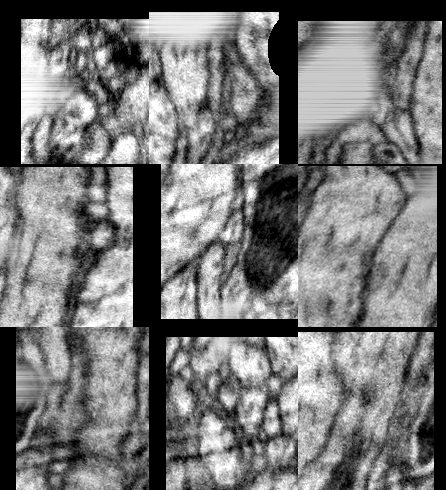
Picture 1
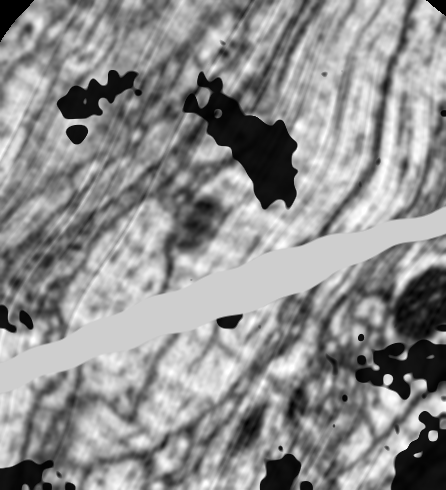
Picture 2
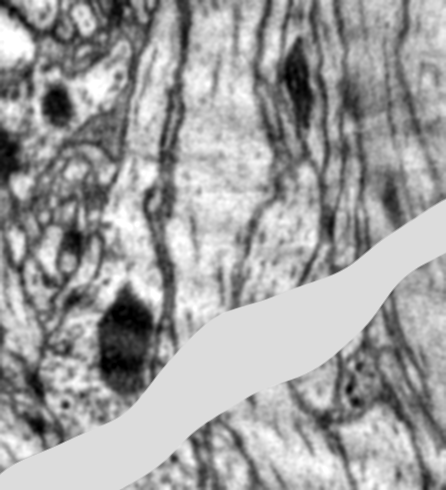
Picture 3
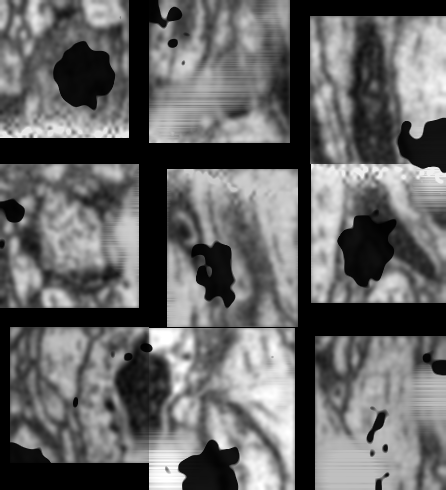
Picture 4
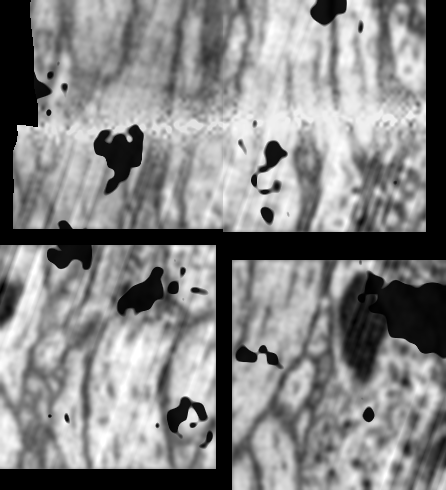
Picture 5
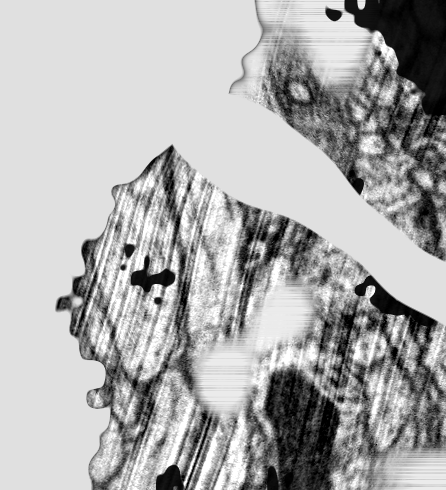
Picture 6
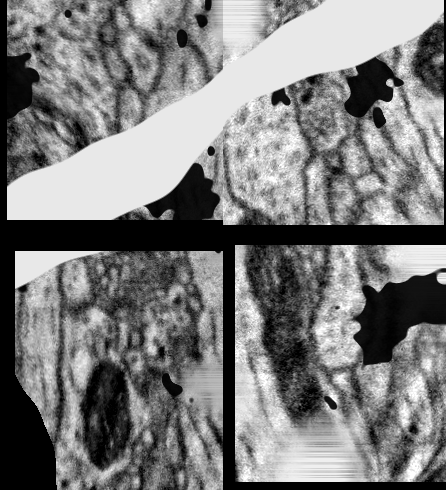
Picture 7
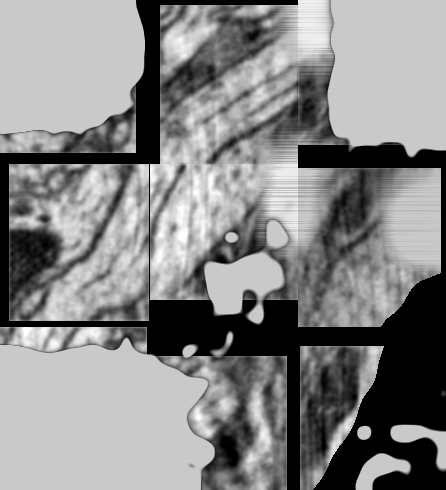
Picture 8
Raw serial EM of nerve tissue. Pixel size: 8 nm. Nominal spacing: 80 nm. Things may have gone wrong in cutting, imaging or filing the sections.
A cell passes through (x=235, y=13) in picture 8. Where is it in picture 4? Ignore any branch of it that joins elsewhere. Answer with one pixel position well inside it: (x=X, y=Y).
(x=101, y=10)

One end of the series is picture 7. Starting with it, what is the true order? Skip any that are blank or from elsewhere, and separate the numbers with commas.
7, 2, 5, 3, 1, 4, 6, 8

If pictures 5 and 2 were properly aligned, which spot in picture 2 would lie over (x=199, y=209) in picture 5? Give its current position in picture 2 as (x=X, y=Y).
(x=128, y=242)

